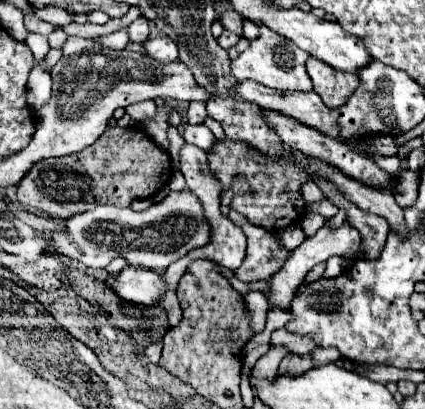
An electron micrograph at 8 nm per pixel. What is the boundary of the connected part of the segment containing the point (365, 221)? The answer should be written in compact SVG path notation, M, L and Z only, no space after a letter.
M314 177L314 179L316 179L316 185L320 185L322 191L328 195L328 199L332 203L336 203L340 209L346 211L350 225L354 225L360 231L362 245L360 245L358 257L368 259L368 261L378 259L380 253L382 253L382 247L386 243L388 231L390 231L386 219L382 219L378 215L372 215L372 213L366 213L366 211L360 211L358 207L354 207L354 203L344 201L342 195L338 193L338 189L334 189L332 183L326 183L324 179L318 179L318 177Z

